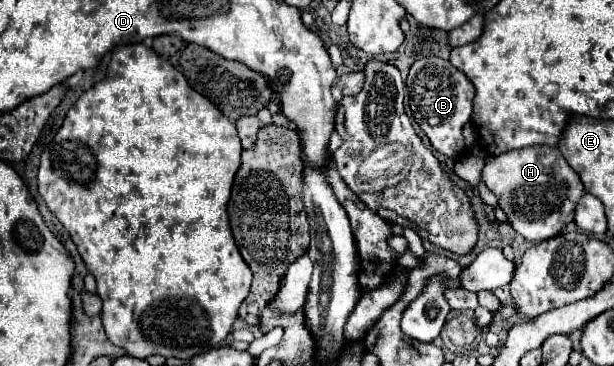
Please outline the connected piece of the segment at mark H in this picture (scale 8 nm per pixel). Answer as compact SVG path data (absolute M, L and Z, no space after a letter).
M524 147L488 157L484 159L482 179L498 197L498 205L504 209L508 223L526 241L546 241L558 235L574 221L574 209L584 195L578 173L566 163L558 149L550 147Z

